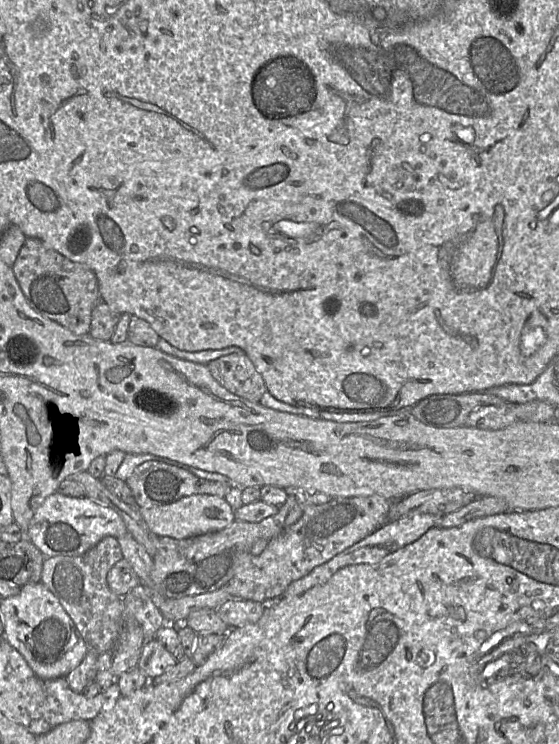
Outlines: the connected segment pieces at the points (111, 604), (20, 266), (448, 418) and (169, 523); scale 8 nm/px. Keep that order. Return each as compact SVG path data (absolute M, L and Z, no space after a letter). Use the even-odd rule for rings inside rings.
M106 536L83 555L51 556L43 561L40 582L57 597L89 649L97 655L113 649L118 639L124 599L110 590L107 575L121 559L123 554L117 538Z
M27 237L11 267L35 311L76 335L89 333L92 311L101 302L97 277L89 267L67 259L39 239Z
M485 391L462 394L434 394L410 408L410 414L420 422L435 428L465 426L469 414L478 407L509 403Z
M196 494L152 508L139 508L139 512L152 533L159 537L185 539L221 530L235 521L235 514L229 503L222 497Z

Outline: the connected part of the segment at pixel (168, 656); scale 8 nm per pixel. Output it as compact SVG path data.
M151 639L142 647L137 668L153 680L176 663L177 659L159 641Z

